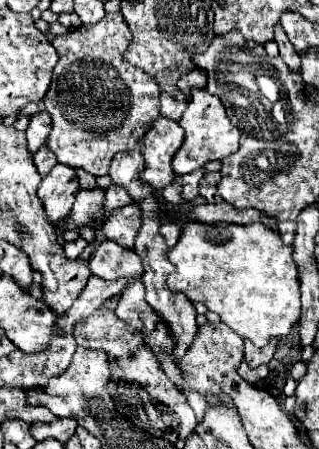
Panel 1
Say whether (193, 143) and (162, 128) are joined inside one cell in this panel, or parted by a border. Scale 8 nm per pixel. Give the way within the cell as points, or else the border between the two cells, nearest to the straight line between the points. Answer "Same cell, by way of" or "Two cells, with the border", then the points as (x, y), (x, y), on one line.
Two cells, with the border (178, 179), (174, 170), (172, 170), (172, 158), (180, 149), (180, 146), (182, 146), (185, 138), (185, 130), (179, 122)

